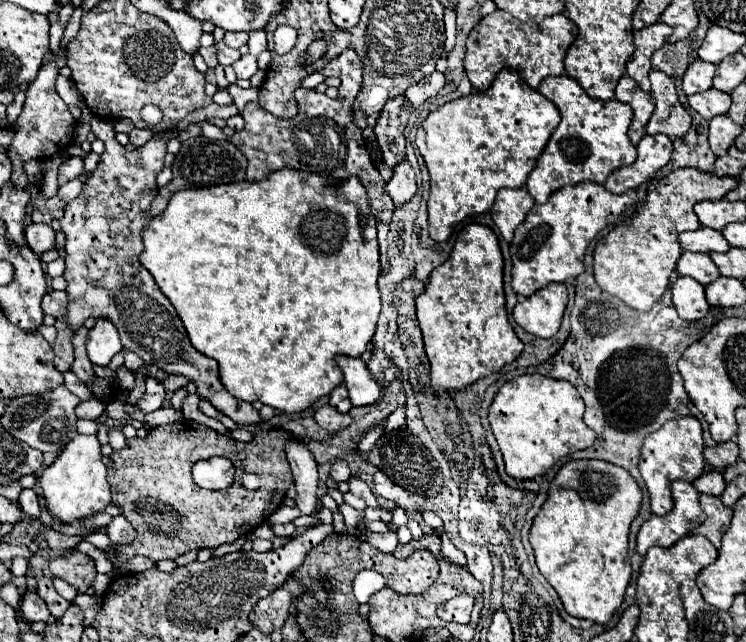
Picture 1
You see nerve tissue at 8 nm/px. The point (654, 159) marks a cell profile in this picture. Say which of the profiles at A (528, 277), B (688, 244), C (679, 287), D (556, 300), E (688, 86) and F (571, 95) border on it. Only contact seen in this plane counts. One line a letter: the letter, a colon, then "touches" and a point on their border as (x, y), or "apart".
A: touches (618, 193)
B: apart
C: apart
D: apart
E: apart
F: touches (623, 166)

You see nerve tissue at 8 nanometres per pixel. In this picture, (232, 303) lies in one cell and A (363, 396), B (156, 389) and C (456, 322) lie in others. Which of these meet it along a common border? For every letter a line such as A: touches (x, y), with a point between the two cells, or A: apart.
A: touches (339, 366)
B: apart
C: apart

